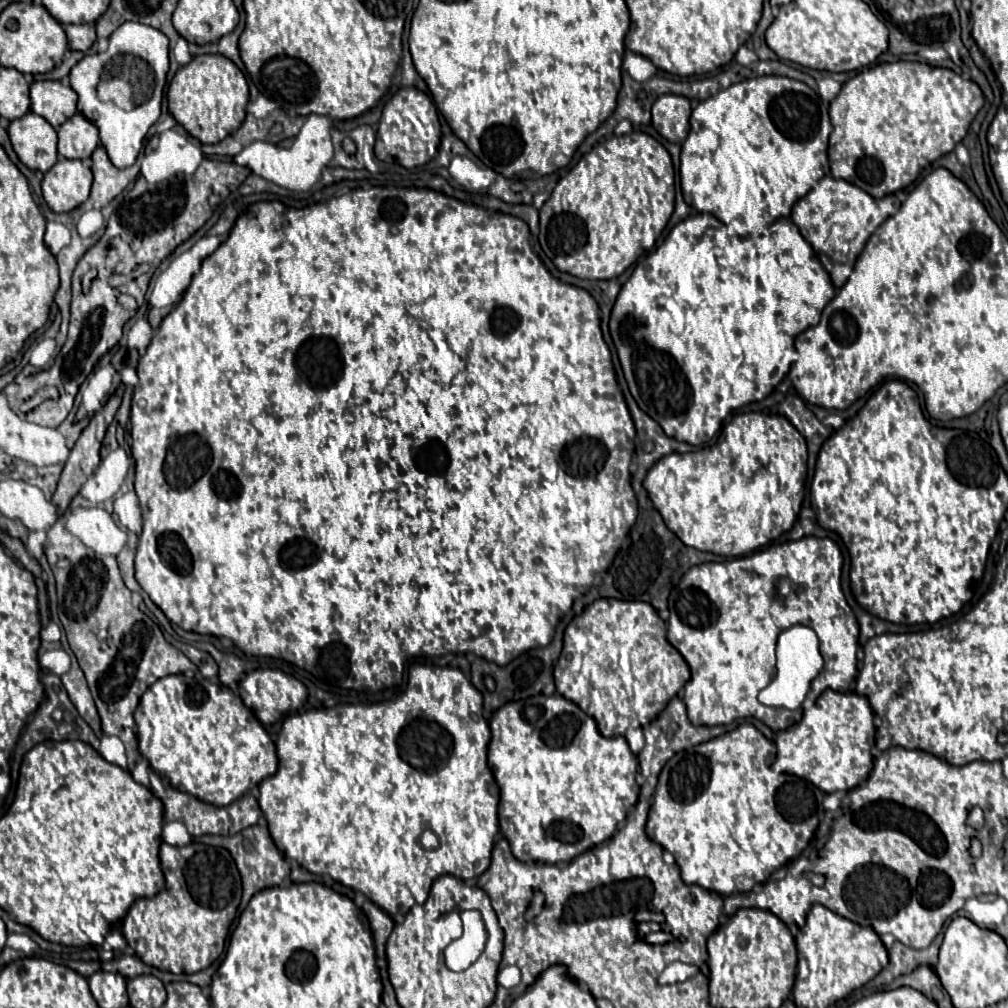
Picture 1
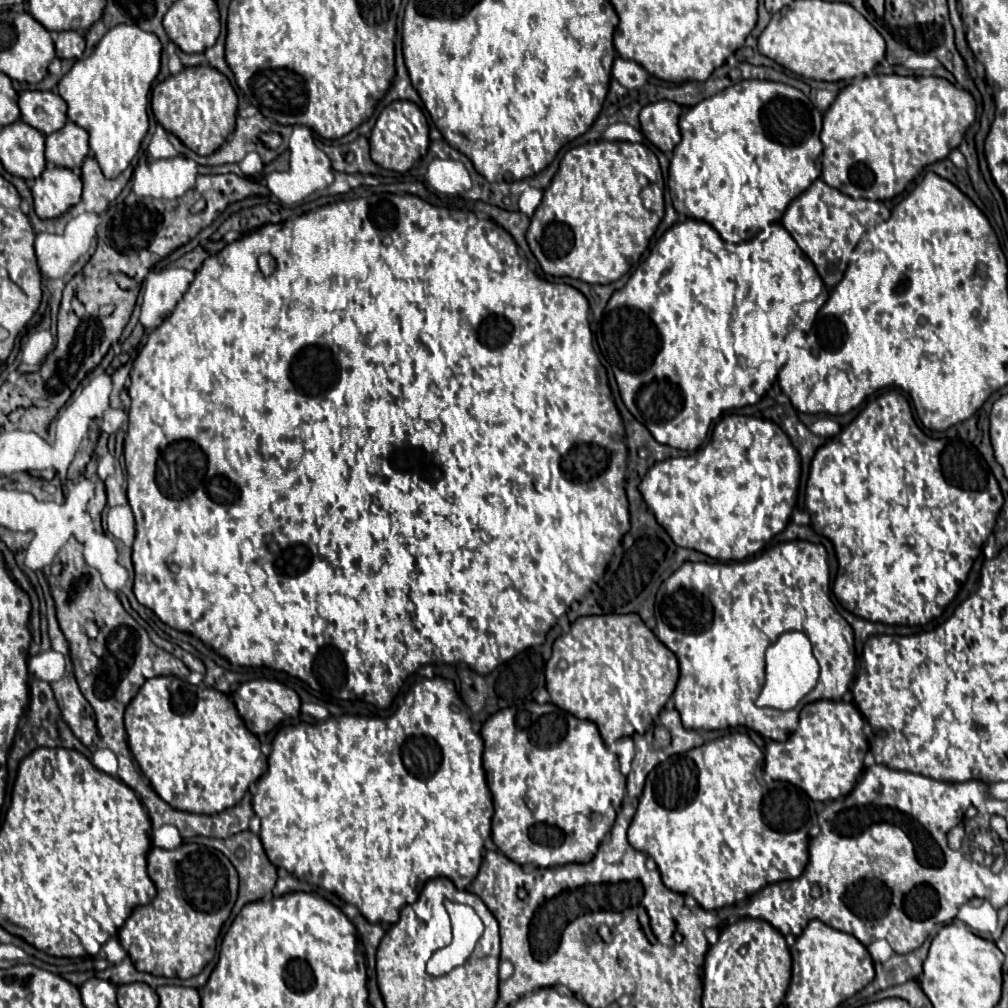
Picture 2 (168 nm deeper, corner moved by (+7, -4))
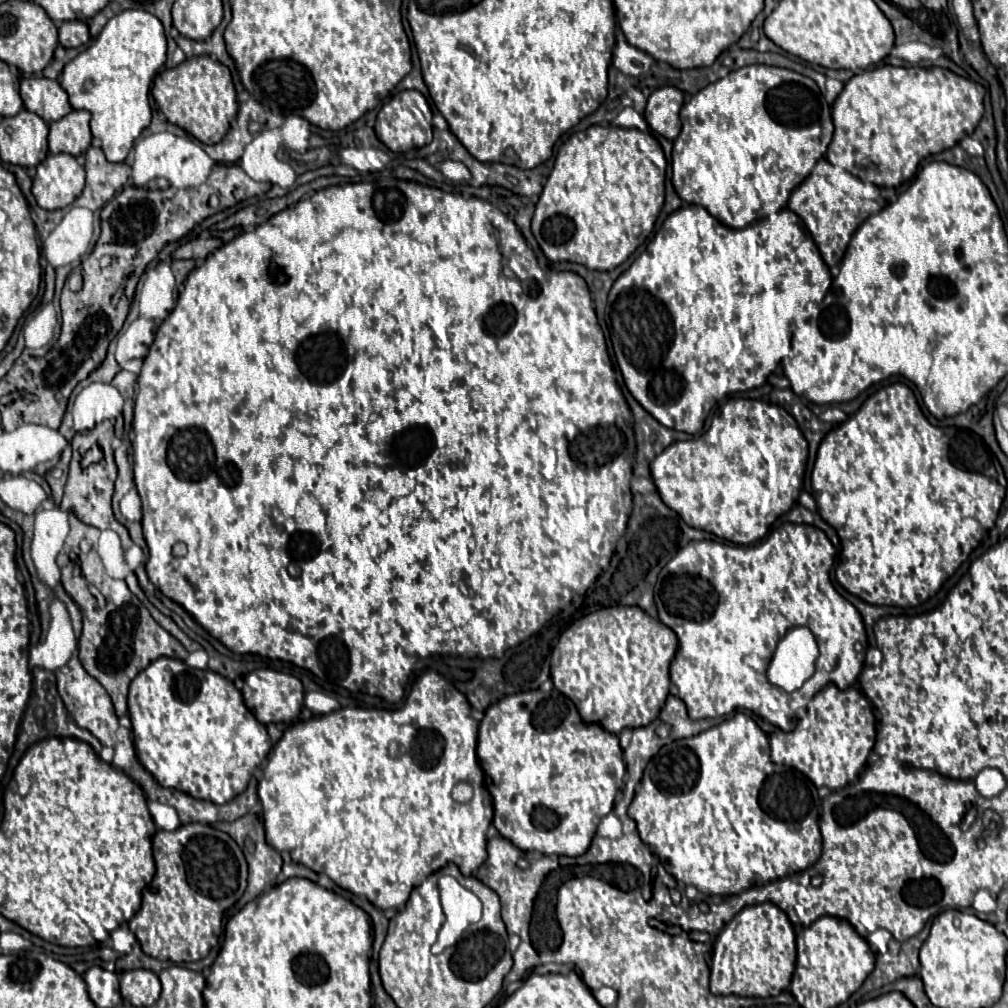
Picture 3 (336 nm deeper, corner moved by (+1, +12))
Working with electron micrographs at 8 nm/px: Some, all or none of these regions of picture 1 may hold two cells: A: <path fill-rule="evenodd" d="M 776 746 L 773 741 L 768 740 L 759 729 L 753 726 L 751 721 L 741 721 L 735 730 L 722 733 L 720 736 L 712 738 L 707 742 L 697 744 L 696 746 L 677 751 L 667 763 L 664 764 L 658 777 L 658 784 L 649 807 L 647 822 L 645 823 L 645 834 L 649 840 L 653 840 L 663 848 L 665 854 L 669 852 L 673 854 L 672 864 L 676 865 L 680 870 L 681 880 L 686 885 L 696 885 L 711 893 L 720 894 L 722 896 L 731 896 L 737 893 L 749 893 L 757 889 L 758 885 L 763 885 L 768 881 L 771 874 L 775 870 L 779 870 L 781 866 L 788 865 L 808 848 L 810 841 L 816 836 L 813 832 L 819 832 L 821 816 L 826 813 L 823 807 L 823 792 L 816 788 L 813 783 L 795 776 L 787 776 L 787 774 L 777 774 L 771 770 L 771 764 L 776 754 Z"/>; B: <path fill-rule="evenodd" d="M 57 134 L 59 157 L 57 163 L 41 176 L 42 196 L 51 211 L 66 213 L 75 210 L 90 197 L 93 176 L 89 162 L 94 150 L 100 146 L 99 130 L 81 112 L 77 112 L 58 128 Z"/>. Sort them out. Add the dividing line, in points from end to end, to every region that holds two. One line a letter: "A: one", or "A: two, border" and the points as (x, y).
A: one
B: two, border (59, 156), (80, 159), (88, 163)

